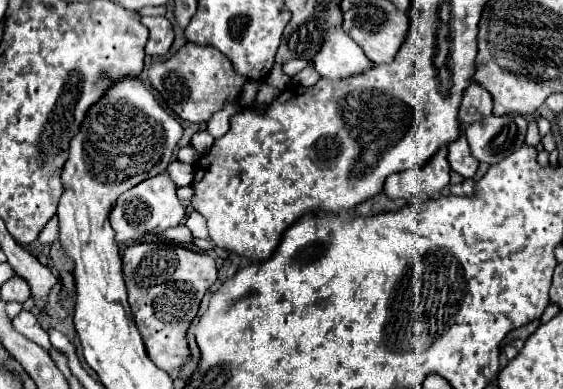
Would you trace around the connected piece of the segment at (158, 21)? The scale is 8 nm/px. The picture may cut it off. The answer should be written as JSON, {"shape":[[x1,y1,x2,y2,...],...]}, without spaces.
{"shape":[[145,16,141,22,149,28,151,36,145,46,149,56,165,56,173,44,173,26,165,16]]}

